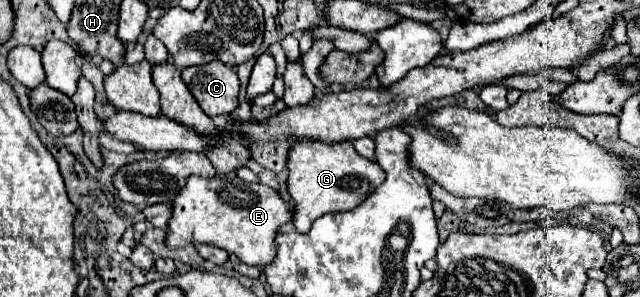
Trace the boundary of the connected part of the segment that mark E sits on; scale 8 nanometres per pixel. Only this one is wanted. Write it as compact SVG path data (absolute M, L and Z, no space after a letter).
M190 175L186 185L170 203L170 219L166 227L166 247L178 249L186 245L214 245L234 253L242 263L264 267L274 255L274 237L280 227L292 219L292 205L282 201L280 195L262 183L246 183L242 179L202 179Z

